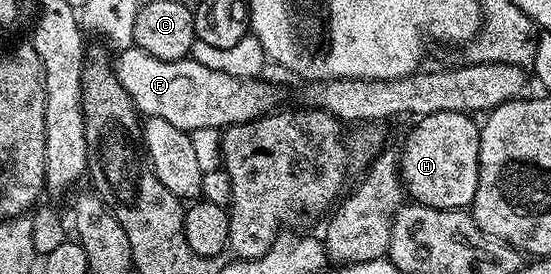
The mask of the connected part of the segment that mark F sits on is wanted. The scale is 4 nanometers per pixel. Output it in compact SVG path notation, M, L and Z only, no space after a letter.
M132 46L126 51L120 52L115 59L115 74L119 85L123 85L123 89L127 93L127 97L131 97L131 101L137 106L138 112L145 117L163 117L163 121L171 121L171 125L175 125L179 129L190 133L198 133L197 131L209 131L212 127L216 129L224 129L233 127L237 123L246 123L252 119L258 119L260 115L268 115L270 111L278 106L277 91L269 83L264 83L264 78L258 77L255 79L240 79L231 73L219 73L217 69L207 69L207 65L199 65L199 61L195 61L192 57L180 59L179 61L159 61L159 57L151 57L151 53L143 53L143 49Z

